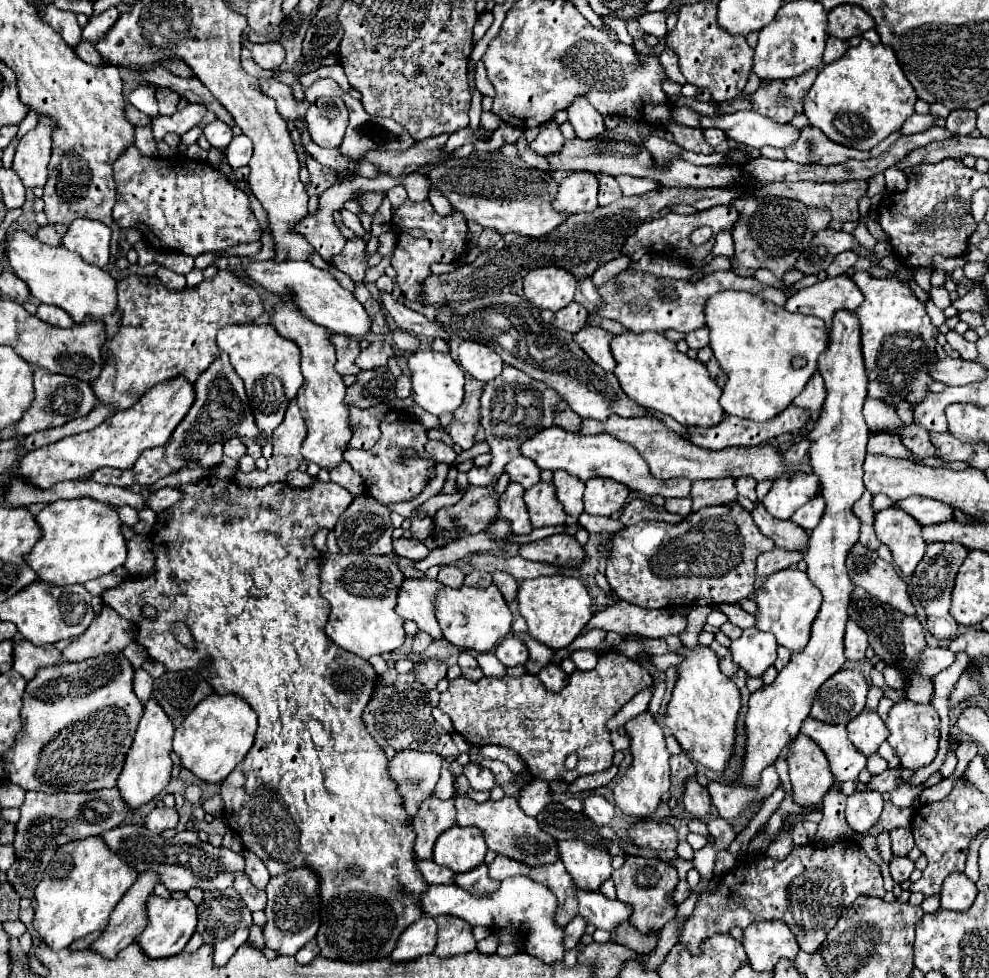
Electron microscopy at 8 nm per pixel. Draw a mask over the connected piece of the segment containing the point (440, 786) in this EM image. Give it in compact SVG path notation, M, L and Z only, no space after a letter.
M442 768L440 778L434 789L434 795L442 800L451 798L455 793L453 782L452 773L448 769Z

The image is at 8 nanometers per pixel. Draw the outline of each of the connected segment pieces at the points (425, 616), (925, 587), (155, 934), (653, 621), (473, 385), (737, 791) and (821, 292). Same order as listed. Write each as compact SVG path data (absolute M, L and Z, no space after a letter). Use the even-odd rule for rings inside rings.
M405 578L399 588L395 606L395 612L401 618L413 620L419 630L431 634L435 640L441 638L441 628L433 612L433 600L441 588L443 584L431 578Z
M929 544L925 552L925 560L919 562L915 574L911 576L913 594L921 600L921 606L927 616L925 628L937 638L937 640L951 640L957 634L957 622L949 614L951 608L951 590L955 586L955 576L959 572L959 566L967 558L967 548L961 544Z
M155 894L149 896L145 906L147 906L147 926L135 938L141 952L145 952L145 956L149 958L169 958L173 954L179 954L197 928L197 906L187 896L181 900L175 900L175 898L165 900Z
M619 600L615 606L593 616L585 630L601 628L605 632L617 632L619 636L645 636L665 638L669 634L679 636L687 626L687 618L681 614L669 614L667 610L643 610Z
M467 378L465 382L465 400L461 408L453 412L453 422L445 426L445 432L451 436L455 444L459 444L463 450L471 448L475 444L475 432L479 428L479 396L481 388L485 384Z
M773 766L765 768L761 774L761 784L757 788L729 788L727 784L701 780L713 798L713 806L717 808L719 816L727 820L733 830L739 834L749 826L749 820L759 810L761 802L773 794L779 783L779 776ZM751 804L751 806L749 806Z
M849 276L827 278L817 282L815 286L803 288L791 296L787 296L785 310L799 312L799 314L813 314L825 322L825 328L831 328L831 320L837 310L851 310L855 312L857 306L863 302L861 290L857 284L851 282Z

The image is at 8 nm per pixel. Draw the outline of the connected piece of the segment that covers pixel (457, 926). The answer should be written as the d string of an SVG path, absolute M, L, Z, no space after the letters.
M437 916L437 948L435 954L440 958L465 954L476 949L471 924L455 916Z

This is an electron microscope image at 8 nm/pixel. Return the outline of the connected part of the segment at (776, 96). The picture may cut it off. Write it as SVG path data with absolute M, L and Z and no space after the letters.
M809 70L805 76L797 76L793 80L763 80L753 94L717 104L719 114L753 110L771 118L773 122L789 124L793 116L803 114L803 98L813 86L817 74L819 72Z

